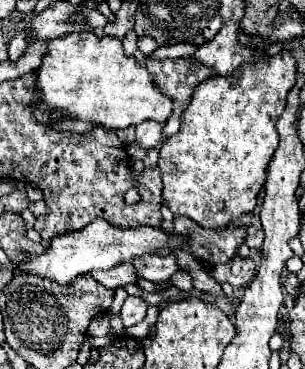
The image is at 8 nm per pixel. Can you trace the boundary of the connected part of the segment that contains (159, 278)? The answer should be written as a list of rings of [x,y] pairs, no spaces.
[[[148,254],[148,258],[136,258],[136,262],[132,262],[132,264],[136,268],[138,278],[144,278],[144,280],[150,280],[156,284],[166,282],[174,272],[178,272],[174,254],[170,254],[166,258]]]

